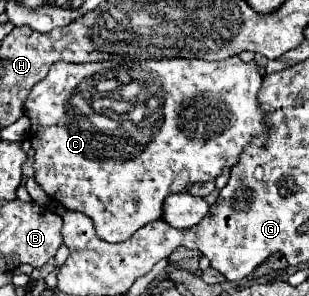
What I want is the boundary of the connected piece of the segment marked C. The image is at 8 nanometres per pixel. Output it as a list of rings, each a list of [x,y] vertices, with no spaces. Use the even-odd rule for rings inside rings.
[[[239,56],[227,58],[227,60],[219,60],[219,62],[207,62],[207,60],[183,60],[183,58],[175,58],[175,60],[139,60],[139,62],[125,62],[125,60],[109,60],[109,62],[91,62],[91,64],[67,64],[67,62],[57,62],[51,66],[49,74],[37,82],[23,108],[25,108],[25,116],[31,122],[31,130],[29,130],[29,138],[31,138],[31,146],[35,150],[35,160],[33,160],[33,168],[35,168],[35,182],[43,188],[43,192],[47,196],[51,196],[55,202],[59,202],[61,206],[65,206],[67,210],[75,210],[75,212],[83,212],[87,214],[93,224],[95,224],[95,232],[101,240],[105,242],[125,242],[127,238],[131,238],[135,234],[135,230],[139,230],[141,226],[159,220],[163,216],[163,202],[169,194],[179,194],[185,192],[189,184],[199,182],[199,180],[209,180],[209,178],[217,178],[217,174],[221,174],[221,170],[225,166],[235,166],[237,158],[241,154],[241,150],[251,142],[253,134],[265,132],[265,118],[257,106],[257,90],[261,88],[261,74],[257,70],[255,62],[243,62]]]

